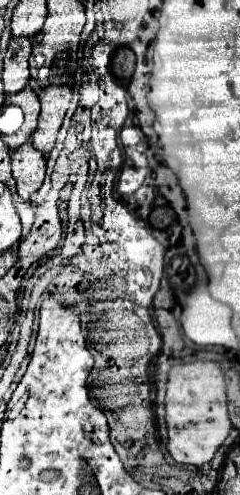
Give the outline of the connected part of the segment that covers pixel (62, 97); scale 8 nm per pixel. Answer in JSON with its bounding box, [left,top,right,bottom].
[32,85,72,155]

